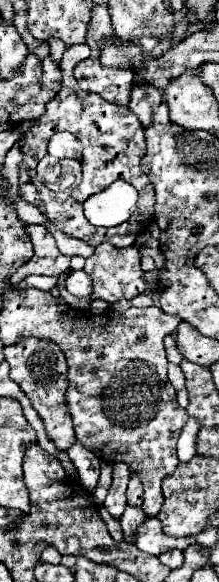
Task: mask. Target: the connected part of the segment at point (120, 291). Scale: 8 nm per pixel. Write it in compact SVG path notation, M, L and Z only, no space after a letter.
M100 243L96 247L94 255L90 255L86 259L84 271L92 277L92 289L94 289L92 299L104 299L108 303L116 303L120 299L132 299L146 289L146 279L140 269L140 255L138 255L136 247L118 249L114 245Z

